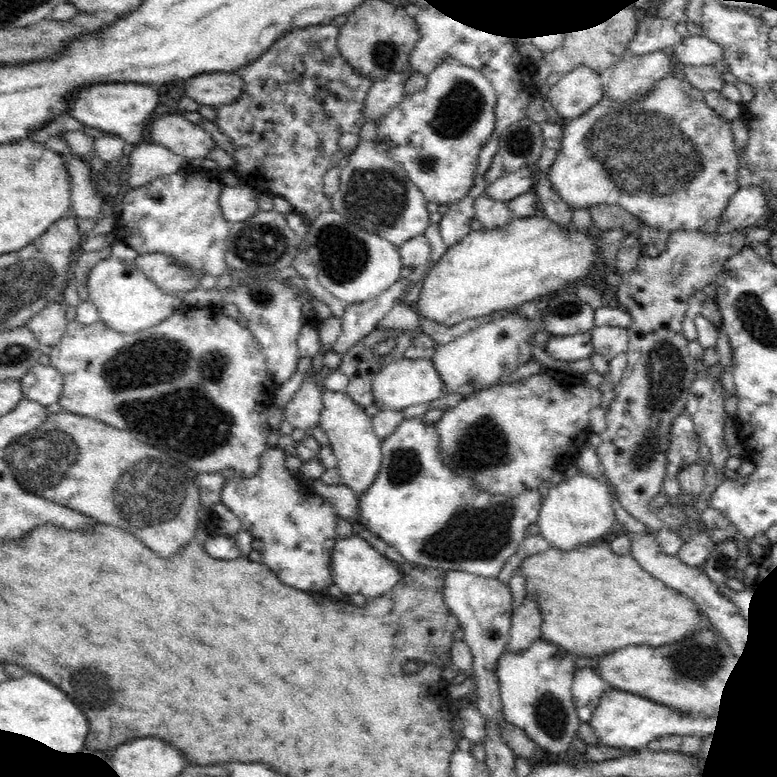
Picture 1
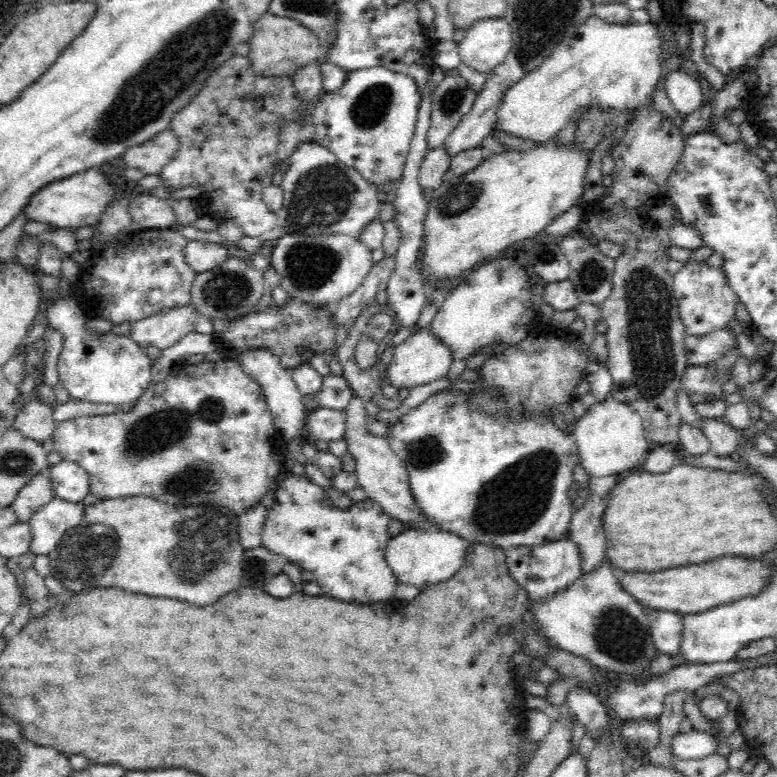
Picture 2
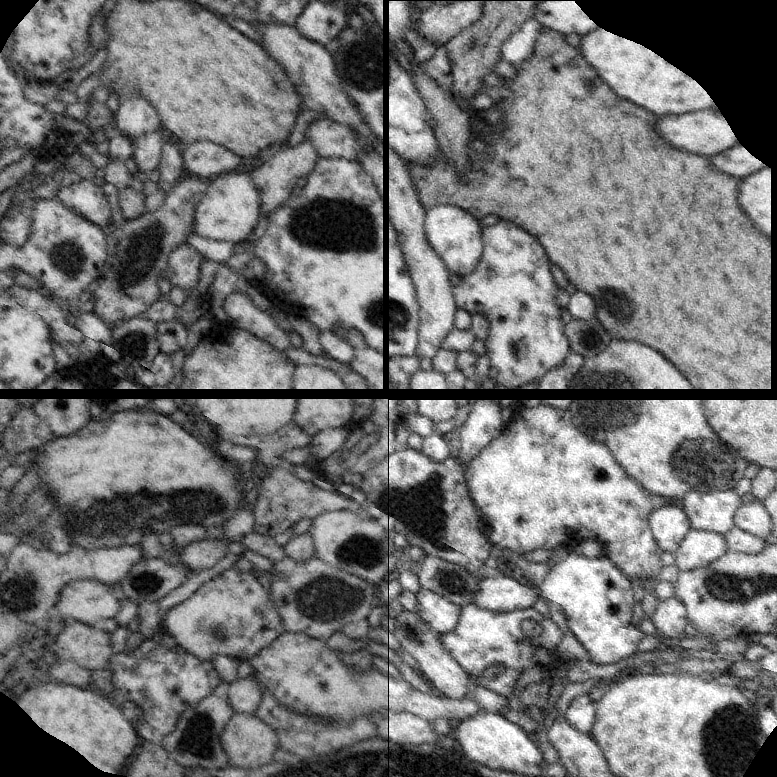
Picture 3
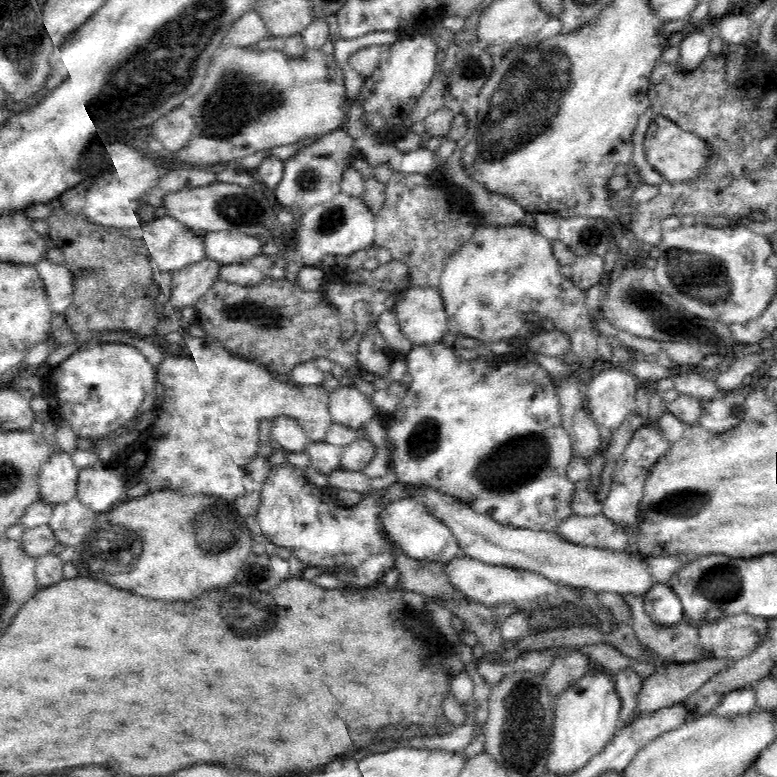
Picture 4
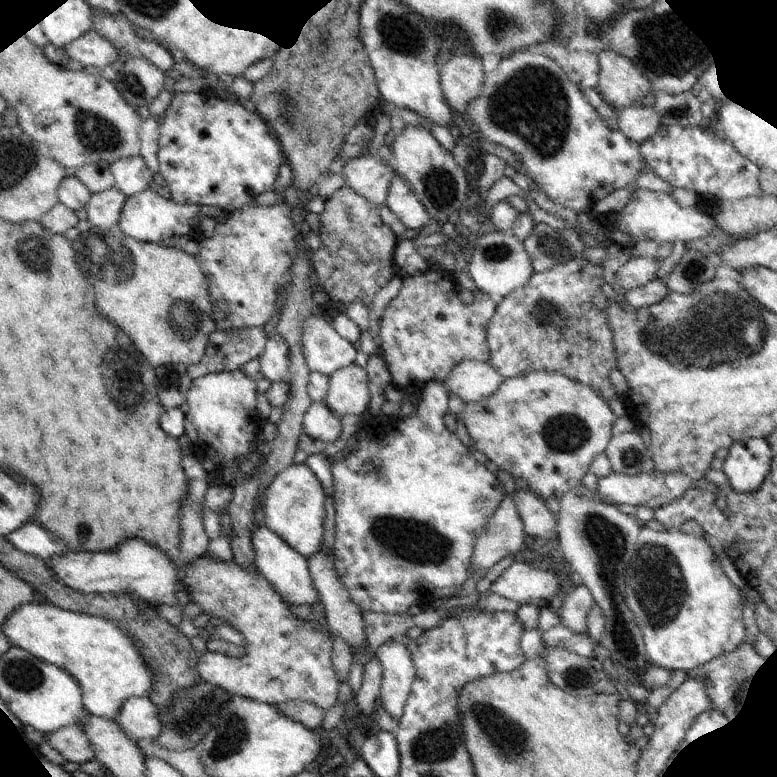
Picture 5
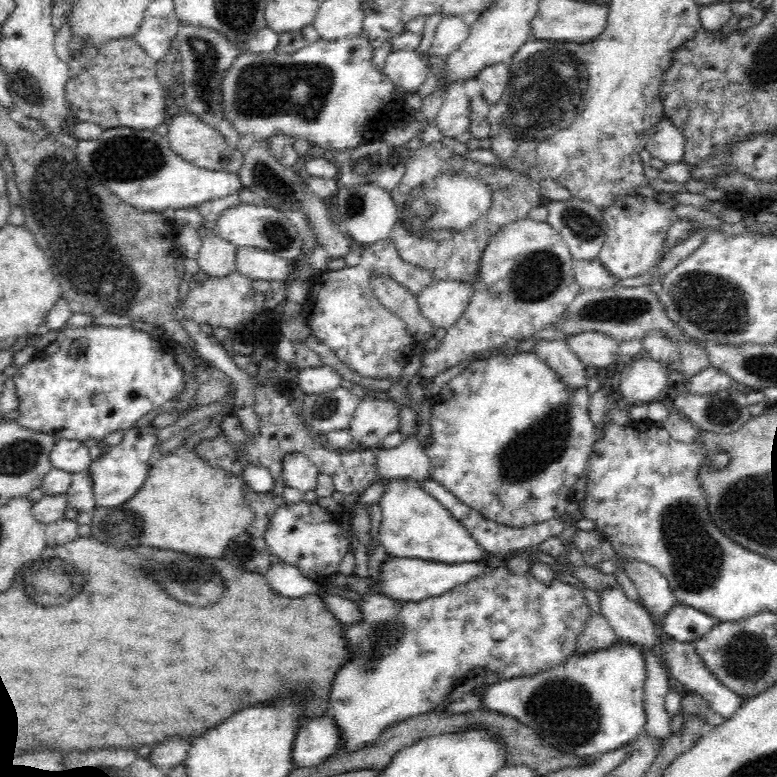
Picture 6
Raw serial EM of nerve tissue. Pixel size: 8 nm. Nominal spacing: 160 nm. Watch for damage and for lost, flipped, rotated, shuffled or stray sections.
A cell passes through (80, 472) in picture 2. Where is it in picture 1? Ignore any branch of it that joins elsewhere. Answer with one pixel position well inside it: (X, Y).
(43, 385)

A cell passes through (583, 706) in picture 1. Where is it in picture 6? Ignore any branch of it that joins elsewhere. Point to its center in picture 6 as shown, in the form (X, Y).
(684, 623)

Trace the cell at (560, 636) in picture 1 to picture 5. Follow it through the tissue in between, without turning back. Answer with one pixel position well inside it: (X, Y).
(554, 771)

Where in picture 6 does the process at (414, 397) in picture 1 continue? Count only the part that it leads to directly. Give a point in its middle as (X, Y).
(444, 303)

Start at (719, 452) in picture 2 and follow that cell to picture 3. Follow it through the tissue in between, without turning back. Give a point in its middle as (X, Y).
(147, 147)

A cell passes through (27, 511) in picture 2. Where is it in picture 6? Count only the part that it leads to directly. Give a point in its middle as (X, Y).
(69, 456)

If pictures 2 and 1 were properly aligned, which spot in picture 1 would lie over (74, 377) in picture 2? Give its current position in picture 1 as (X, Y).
(91, 285)

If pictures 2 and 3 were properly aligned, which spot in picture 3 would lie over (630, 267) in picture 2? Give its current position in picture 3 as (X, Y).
(110, 320)

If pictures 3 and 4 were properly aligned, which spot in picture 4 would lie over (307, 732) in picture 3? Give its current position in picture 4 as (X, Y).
(239, 67)

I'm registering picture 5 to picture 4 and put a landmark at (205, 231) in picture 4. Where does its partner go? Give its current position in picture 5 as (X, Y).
(394, 160)

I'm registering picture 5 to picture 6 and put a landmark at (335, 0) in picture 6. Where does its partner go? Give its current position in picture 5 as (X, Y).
(662, 108)

